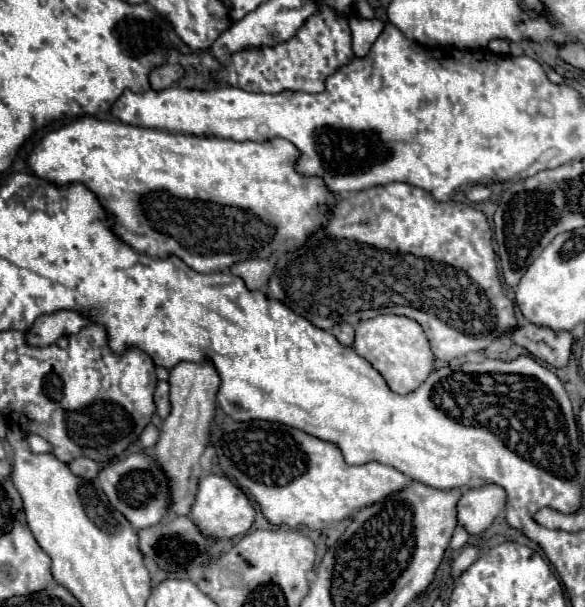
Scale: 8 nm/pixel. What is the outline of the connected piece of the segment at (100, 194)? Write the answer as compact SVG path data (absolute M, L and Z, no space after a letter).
M83 115L45 133L33 147L27 163L33 175L57 187L83 183L93 191L101 207L115 219L113 233L131 249L153 259L177 255L193 271L211 273L227 271L233 263L251 257L295 251L327 221L331 193L319 177L303 177L293 169L297 157L297 147L285 139L239 143L219 137L167 133Z

